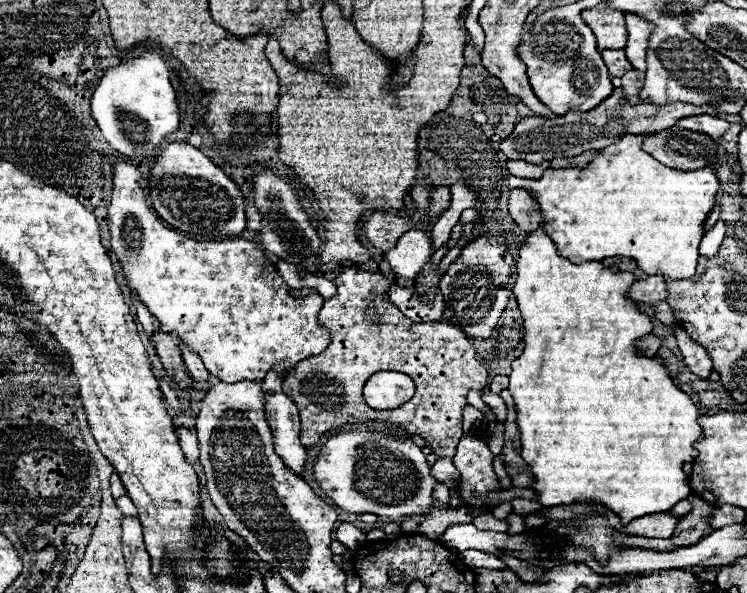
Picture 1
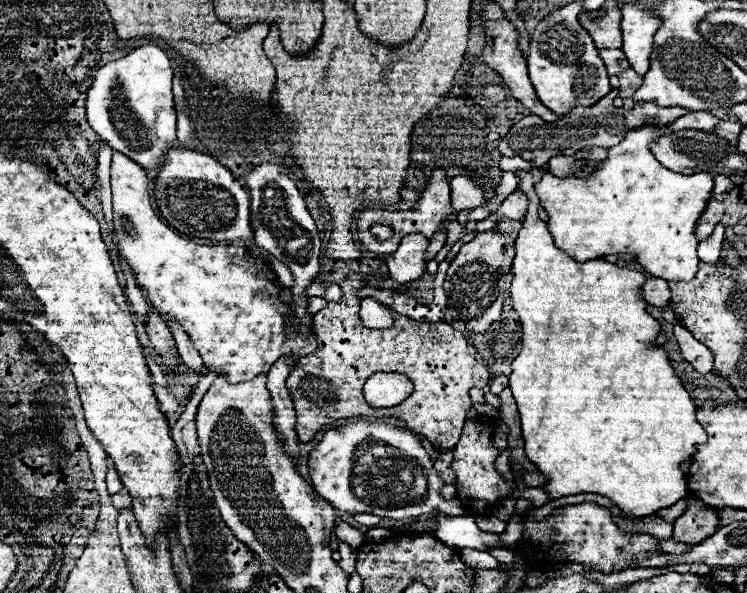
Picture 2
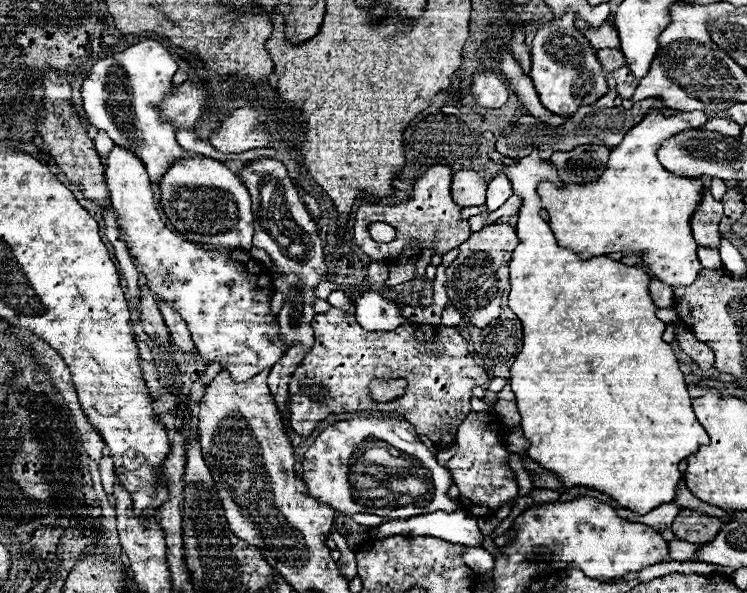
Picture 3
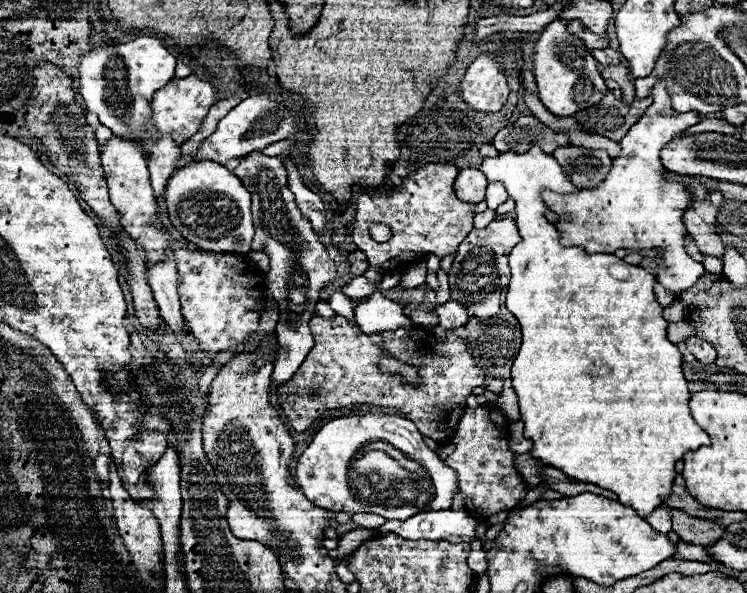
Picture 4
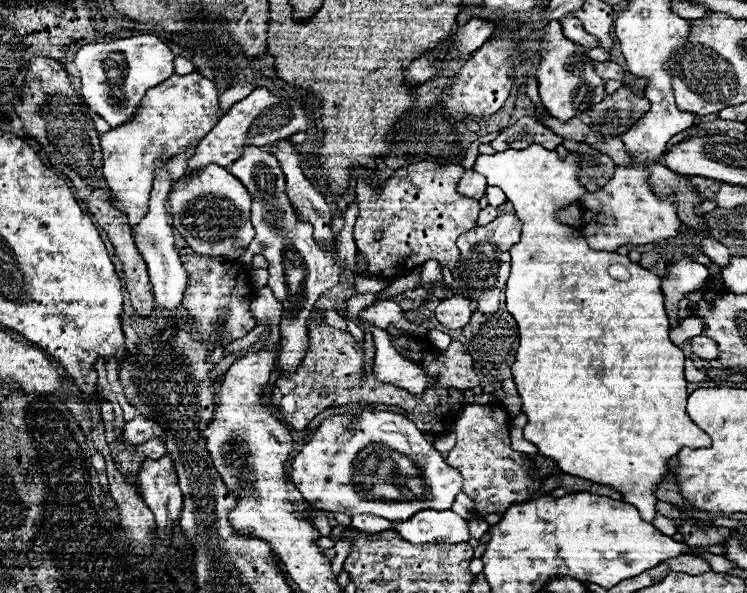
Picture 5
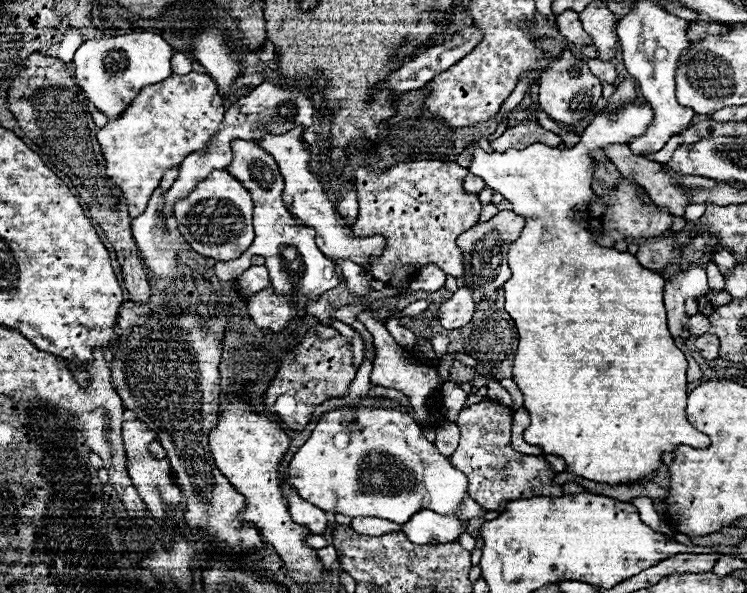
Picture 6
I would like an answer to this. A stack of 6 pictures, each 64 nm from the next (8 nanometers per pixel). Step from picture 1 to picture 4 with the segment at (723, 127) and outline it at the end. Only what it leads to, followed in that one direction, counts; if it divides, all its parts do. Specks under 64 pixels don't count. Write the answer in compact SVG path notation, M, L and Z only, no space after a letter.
M656 84L656 88L652 90L650 96L654 98L652 106L644 112L644 116L638 120L638 124L634 124L628 130L628 134L622 138L620 154L612 160L610 172L596 188L584 188L584 190L578 190L572 194L558 194L558 192L550 192L550 190L542 190L542 198L544 198L546 206L558 214L556 228L560 232L560 242L564 246L580 246L580 248L584 246L586 254L612 254L620 248L630 248L630 250L656 248L656 250L660 250L660 254L656 256L658 282L676 296L680 290L696 284L696 280L704 274L704 266L700 262L692 260L692 256L686 252L688 230L682 222L682 216L684 216L684 210L692 202L692 190L686 188L684 184L664 178L664 166L658 158L658 152L662 150L662 146L668 140L672 140L686 128L698 124L700 114L698 112L686 112L686 114L676 112L670 106L670 96L668 96L664 84Z

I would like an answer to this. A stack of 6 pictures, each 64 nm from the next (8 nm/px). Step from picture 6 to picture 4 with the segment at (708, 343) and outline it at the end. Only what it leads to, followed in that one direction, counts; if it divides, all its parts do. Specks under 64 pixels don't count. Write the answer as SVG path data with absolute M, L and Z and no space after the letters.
M688 336L684 342L686 342L688 352L692 352L694 358L700 360L702 364L712 364L716 360L716 350L712 344L708 344L696 336Z

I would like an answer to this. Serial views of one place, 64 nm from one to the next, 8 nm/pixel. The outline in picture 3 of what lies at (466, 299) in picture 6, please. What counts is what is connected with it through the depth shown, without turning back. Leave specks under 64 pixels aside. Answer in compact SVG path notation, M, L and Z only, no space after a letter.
M448 306L448 308L442 312L442 326L458 326L460 322L462 322L460 312L456 312L452 306Z

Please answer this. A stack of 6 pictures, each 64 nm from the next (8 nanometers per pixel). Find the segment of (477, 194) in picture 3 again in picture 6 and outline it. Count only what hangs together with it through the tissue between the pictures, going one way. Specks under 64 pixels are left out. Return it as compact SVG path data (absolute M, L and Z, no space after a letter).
M468 174L468 176L464 178L464 190L466 190L468 194L480 194L484 188L486 188L486 184L484 184L484 180L480 180L478 176Z

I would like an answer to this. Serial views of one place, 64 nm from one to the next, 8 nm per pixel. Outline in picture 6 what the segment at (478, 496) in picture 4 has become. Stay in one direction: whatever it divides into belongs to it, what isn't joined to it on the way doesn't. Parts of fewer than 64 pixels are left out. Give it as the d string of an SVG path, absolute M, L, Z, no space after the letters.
M482 400L460 410L456 420L460 430L460 444L450 456L450 464L468 476L468 496L480 504L482 510L502 512L510 500L534 496L562 496L562 486L554 484L554 472L540 456L516 452L510 446L512 410Z

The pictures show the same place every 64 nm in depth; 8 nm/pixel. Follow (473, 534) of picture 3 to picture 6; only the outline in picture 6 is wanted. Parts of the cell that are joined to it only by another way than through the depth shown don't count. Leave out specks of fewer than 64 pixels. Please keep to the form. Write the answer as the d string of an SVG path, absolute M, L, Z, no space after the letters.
M420 510L406 524L402 524L402 532L414 544L442 544L456 542L464 534L464 526L462 520L454 516Z

